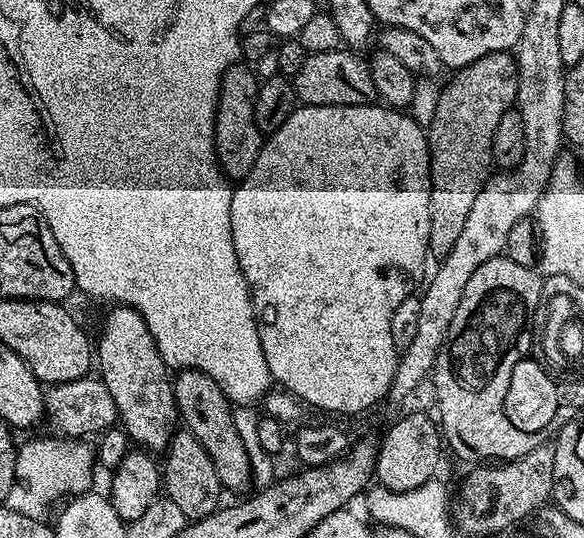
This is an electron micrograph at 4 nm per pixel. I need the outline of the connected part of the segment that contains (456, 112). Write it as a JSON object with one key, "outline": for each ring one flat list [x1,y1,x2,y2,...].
{"outline":[[511,51,489,53,452,75,451,81,440,90,437,114,427,128,431,155,428,252,437,259,448,255,465,230,477,193,481,193,493,174,493,132,519,98,519,65]]}

